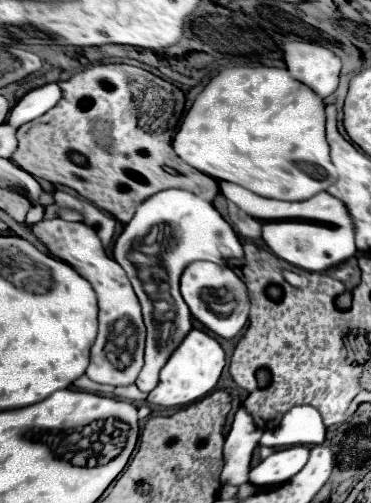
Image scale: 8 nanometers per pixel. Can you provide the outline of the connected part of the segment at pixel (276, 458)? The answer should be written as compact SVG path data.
M303 445L275 451L265 461L261 461L257 467L251 469L249 481L257 487L281 485L289 481L293 475L297 475L307 463L307 459L309 459L309 447L303 447Z

